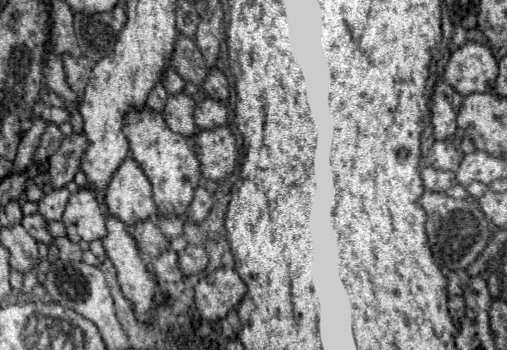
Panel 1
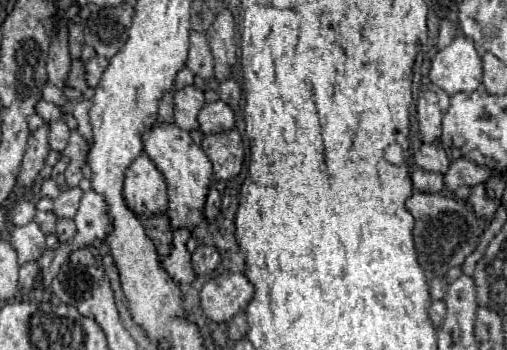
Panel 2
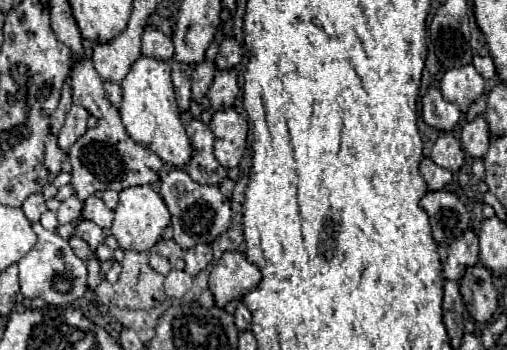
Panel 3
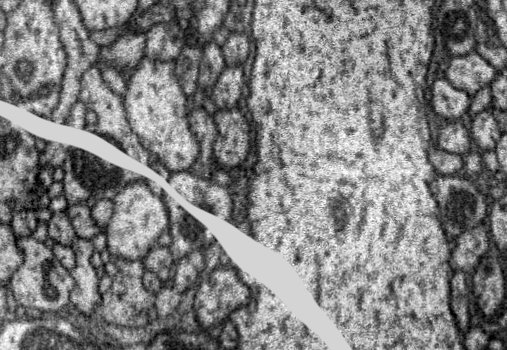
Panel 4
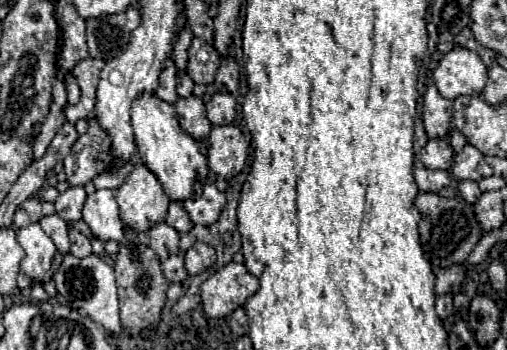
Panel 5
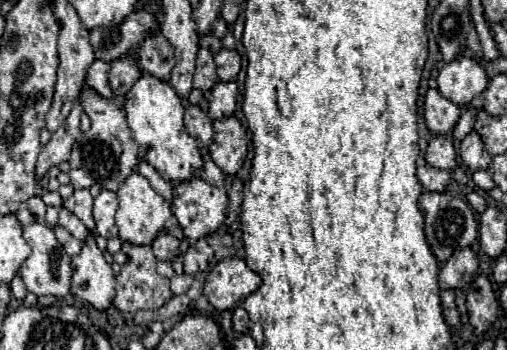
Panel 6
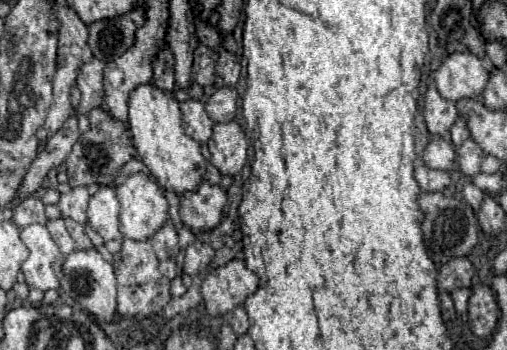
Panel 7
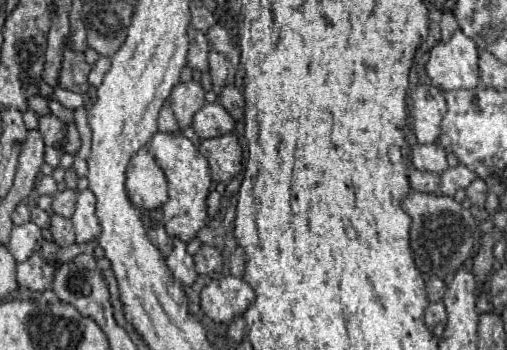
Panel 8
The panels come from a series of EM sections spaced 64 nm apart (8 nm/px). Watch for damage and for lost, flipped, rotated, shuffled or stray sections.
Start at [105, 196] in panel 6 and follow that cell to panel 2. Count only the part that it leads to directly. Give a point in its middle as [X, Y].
[93, 223]

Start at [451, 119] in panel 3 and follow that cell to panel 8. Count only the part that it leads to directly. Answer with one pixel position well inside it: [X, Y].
[429, 107]

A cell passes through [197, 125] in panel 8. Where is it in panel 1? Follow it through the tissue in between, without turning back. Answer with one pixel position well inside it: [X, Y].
[210, 115]

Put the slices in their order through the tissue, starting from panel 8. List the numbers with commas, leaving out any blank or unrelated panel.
8, 2, 1, 5, 7, 6, 4, 3

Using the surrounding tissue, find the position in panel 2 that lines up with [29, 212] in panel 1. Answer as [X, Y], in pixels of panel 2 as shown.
[45, 210]

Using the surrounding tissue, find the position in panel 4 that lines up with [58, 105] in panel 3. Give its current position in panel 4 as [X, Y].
[61, 100]

